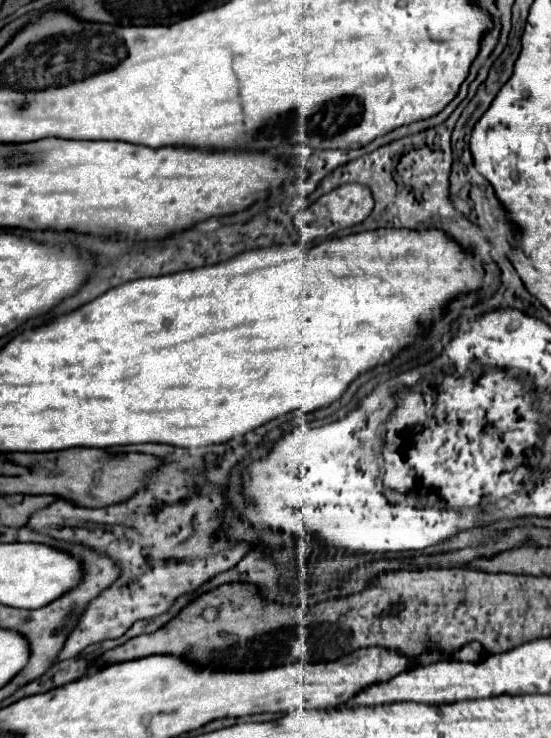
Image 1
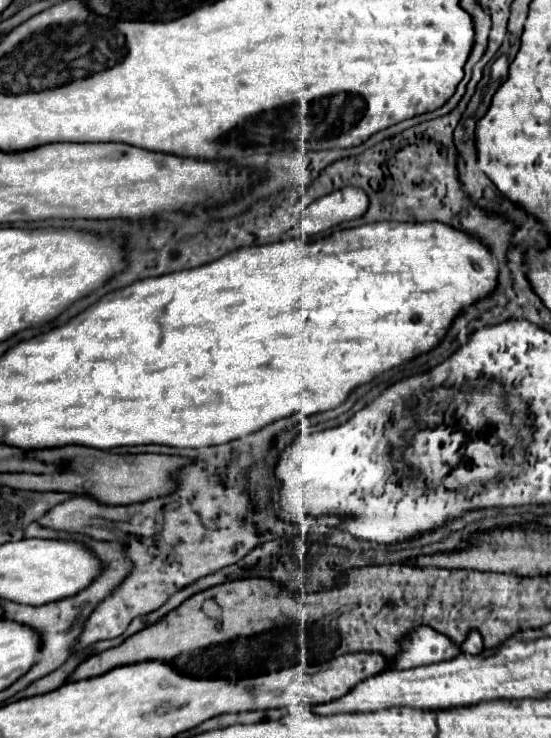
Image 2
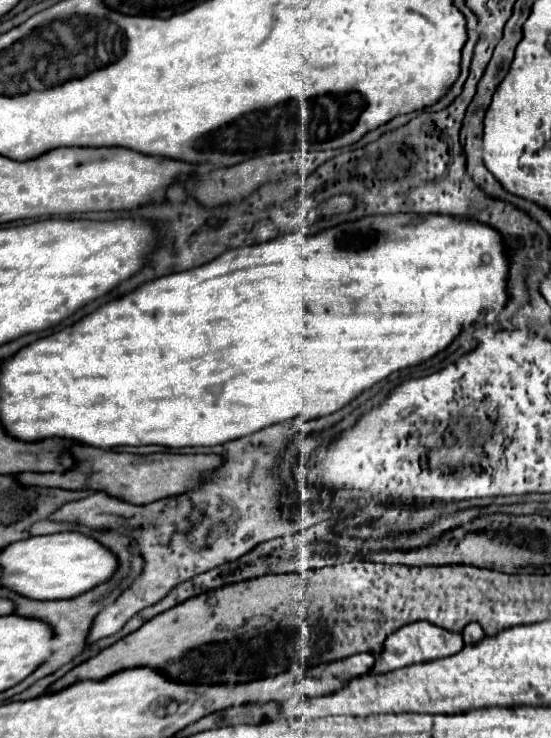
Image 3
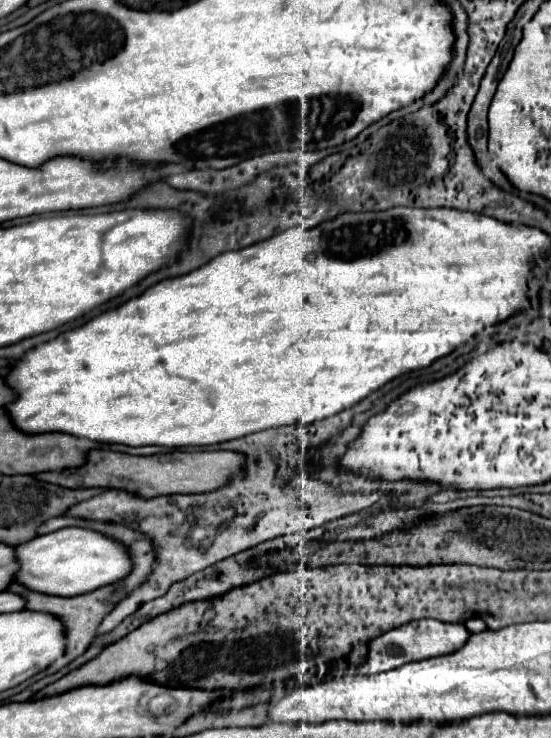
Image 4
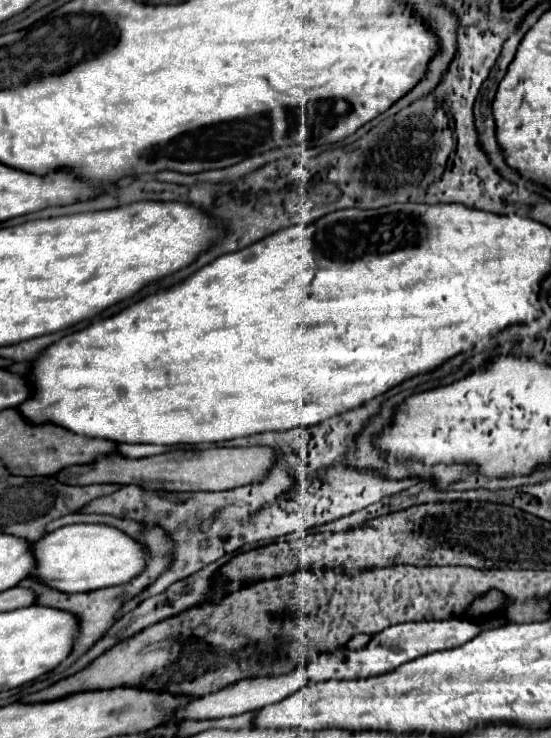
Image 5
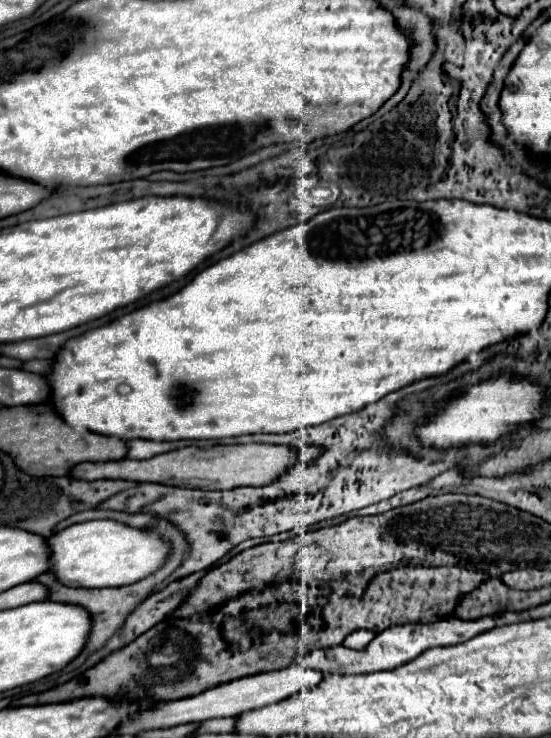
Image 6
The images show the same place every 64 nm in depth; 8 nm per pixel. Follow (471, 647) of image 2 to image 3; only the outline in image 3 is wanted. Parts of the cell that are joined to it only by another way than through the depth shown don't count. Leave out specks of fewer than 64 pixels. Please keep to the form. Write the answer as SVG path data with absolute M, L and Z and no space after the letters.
M472 622L472 624L468 624L464 628L462 636L464 636L464 644L468 646L468 644L478 644L484 638L484 632L482 632L482 628L476 622Z

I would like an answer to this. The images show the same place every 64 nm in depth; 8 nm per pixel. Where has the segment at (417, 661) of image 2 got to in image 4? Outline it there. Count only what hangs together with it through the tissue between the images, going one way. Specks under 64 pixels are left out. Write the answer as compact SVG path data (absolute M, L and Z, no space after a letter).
M414 620L412 624L404 624L400 628L394 628L392 632L386 632L384 636L372 640L368 644L366 664L356 666L356 668L344 668L344 670L338 670L336 674L344 676L344 674L388 672L388 670L400 668L402 664L408 664L408 662L452 654L452 652L460 650L468 638L470 638L470 632L464 628L464 624L442 624L438 620Z

